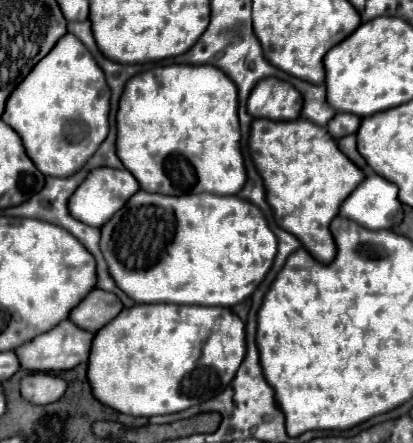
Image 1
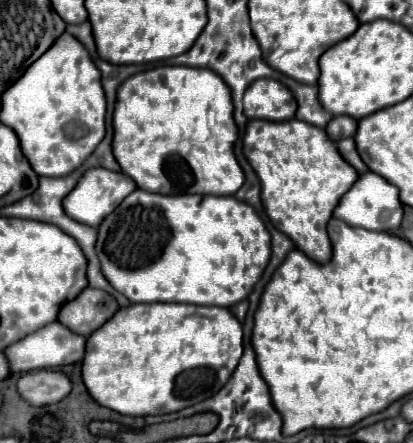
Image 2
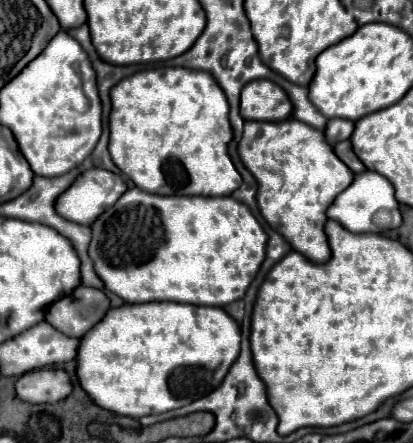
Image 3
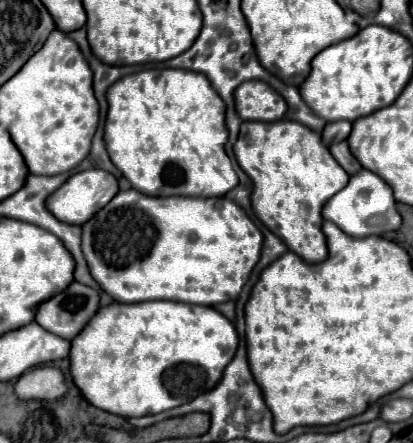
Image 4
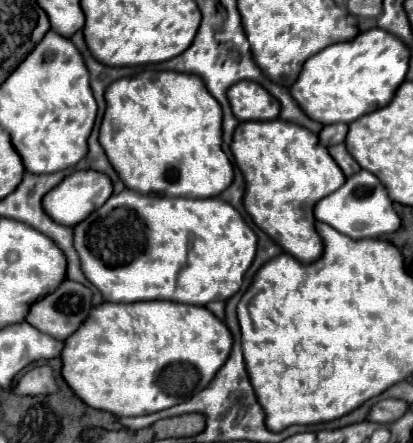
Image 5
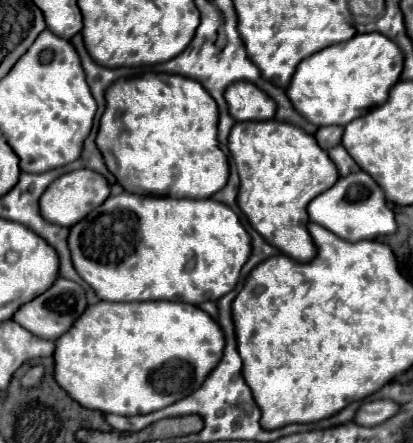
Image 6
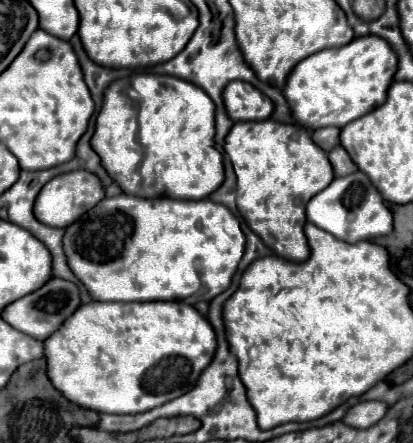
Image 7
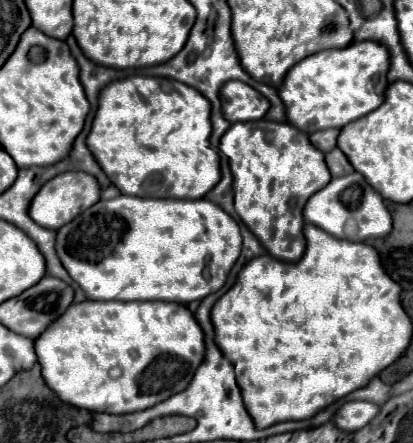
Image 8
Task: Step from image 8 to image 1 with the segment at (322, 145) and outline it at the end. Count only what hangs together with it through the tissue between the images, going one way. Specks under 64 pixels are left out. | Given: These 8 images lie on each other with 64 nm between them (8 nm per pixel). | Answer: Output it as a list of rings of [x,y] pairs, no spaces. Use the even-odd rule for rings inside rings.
[[[338,112],[338,114],[328,122],[328,132],[330,132],[336,140],[340,140],[340,136],[354,134],[354,132],[360,128],[360,122],[362,122],[360,116],[352,116],[352,114],[346,114],[346,112]]]

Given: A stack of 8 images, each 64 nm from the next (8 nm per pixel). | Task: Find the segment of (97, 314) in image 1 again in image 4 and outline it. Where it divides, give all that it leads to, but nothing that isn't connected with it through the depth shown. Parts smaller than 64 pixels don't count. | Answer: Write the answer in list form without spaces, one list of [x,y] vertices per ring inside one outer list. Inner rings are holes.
[[[72,282],[70,288],[52,296],[40,304],[36,312],[36,322],[66,340],[76,338],[82,328],[96,316],[100,310],[100,294],[84,284]]]

